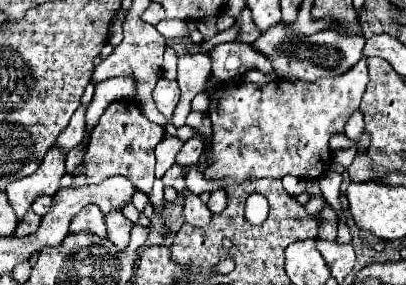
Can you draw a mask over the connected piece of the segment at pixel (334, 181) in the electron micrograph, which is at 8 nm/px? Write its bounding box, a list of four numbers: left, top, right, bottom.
[319,168,342,218]

